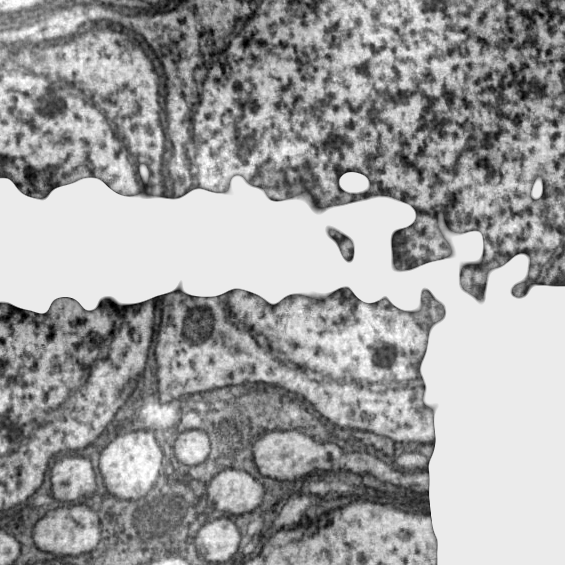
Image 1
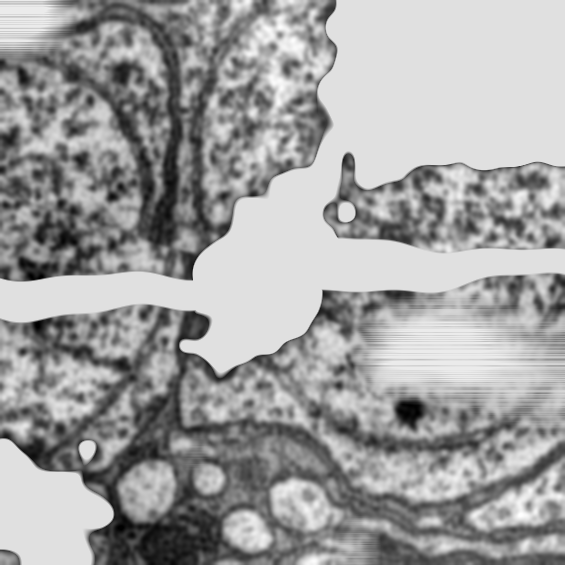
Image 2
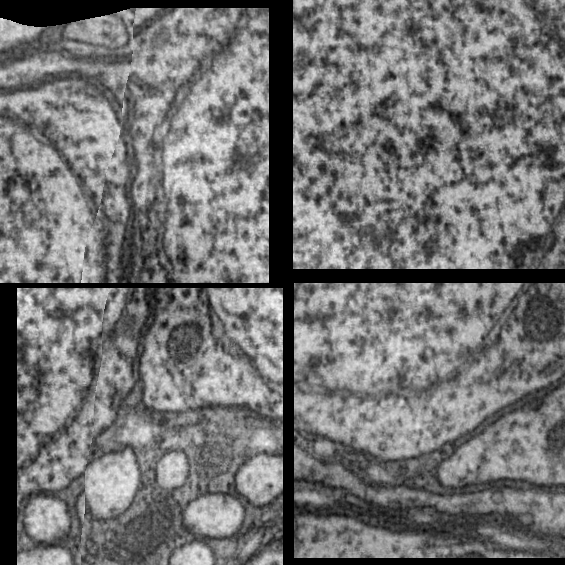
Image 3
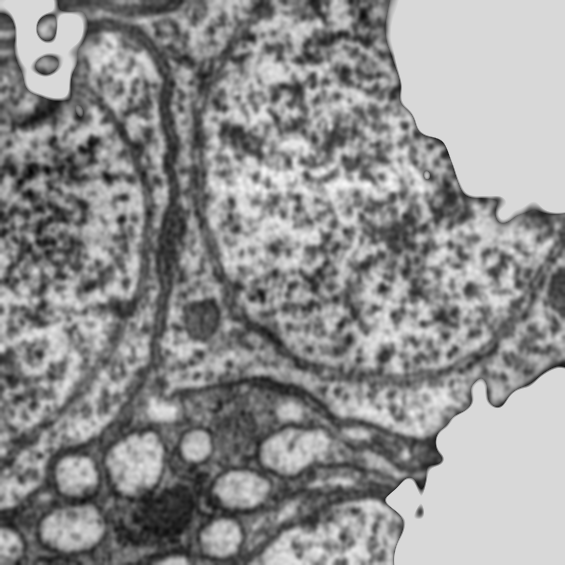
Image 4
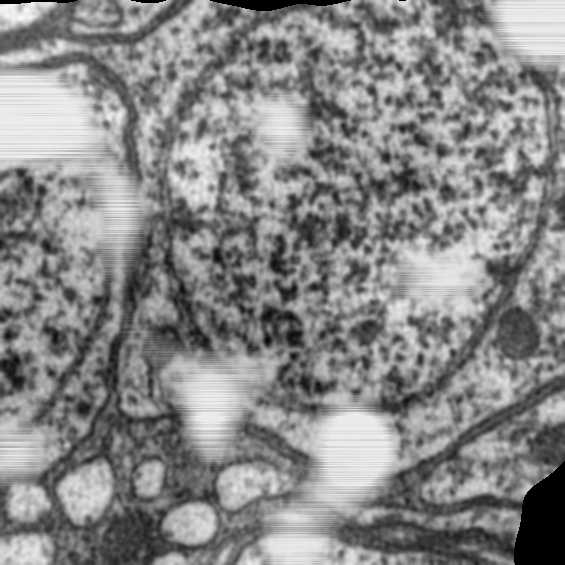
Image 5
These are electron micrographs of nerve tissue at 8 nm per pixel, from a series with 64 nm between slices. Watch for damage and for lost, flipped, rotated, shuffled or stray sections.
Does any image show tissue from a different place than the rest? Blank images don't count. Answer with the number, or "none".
none

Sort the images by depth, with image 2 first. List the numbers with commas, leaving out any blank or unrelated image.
2, 1, 4, 3, 5

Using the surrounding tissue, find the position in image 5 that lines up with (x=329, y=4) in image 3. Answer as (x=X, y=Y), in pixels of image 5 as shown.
(x=301, y=32)

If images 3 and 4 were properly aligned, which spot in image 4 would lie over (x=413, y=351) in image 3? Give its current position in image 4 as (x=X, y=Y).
(x=441, y=327)

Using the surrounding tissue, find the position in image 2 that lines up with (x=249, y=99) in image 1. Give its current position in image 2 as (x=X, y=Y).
(x=264, y=86)

